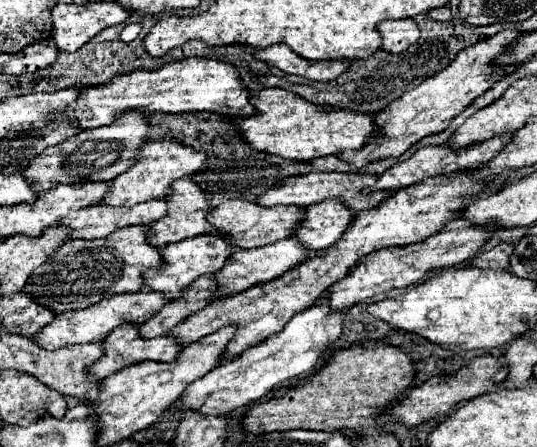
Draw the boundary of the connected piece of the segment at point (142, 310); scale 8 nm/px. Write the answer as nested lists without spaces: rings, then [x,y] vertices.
[[[151,290],[151,292],[135,292],[135,294],[115,294],[111,298],[105,298],[105,300],[97,302],[91,308],[57,314],[57,318],[49,326],[45,326],[39,334],[33,336],[33,340],[39,346],[47,348],[47,350],[57,350],[61,346],[79,344],[79,342],[99,342],[99,340],[105,340],[107,334],[111,334],[117,326],[121,326],[125,322],[133,322],[133,324],[147,322],[167,302],[171,302],[171,300],[165,298],[163,292],[155,292],[155,290]]]

